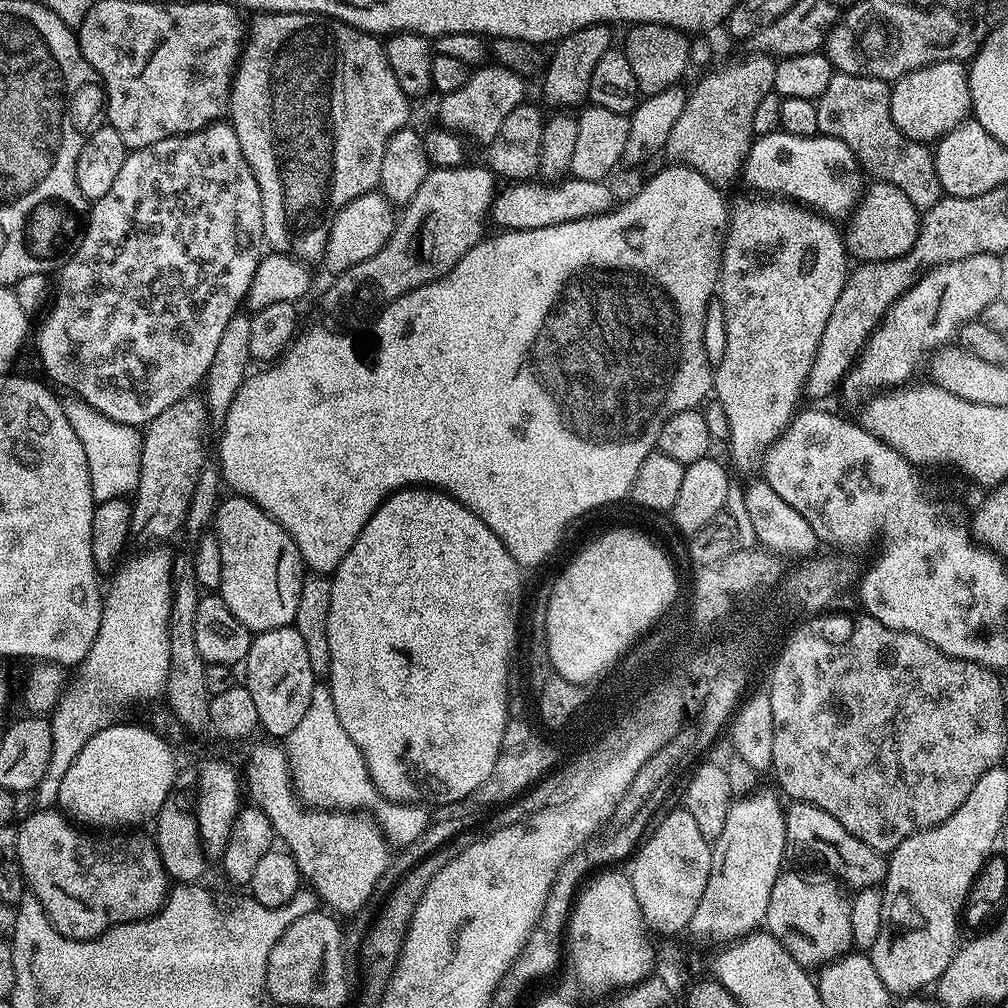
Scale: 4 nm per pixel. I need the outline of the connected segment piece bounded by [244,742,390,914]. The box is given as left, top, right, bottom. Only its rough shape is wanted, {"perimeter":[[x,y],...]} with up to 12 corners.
{"perimeter":[[256,744],[248,796],[303,883],[359,913],[390,865],[371,815],[305,806],[288,753]]}

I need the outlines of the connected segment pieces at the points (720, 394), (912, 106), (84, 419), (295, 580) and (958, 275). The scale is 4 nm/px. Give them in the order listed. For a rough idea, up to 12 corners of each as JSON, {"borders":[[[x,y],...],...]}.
{"borders":[[[786,198],[731,213],[714,400],[748,472],[788,429],[850,271]],[[922,66],[891,89],[894,126],[935,142],[969,119],[968,68]],[[83,402],[67,409],[93,500],[135,493],[141,433]],[[252,500],[216,507],[218,595],[252,633],[286,628],[306,575]],[[996,254],[929,268],[852,365],[896,390],[1001,299]]]}

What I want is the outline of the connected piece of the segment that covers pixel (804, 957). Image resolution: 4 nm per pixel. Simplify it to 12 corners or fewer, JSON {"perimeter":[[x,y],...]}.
{"perimeter":[[781,871],[766,931],[809,970],[849,955],[852,902],[823,871]]}

